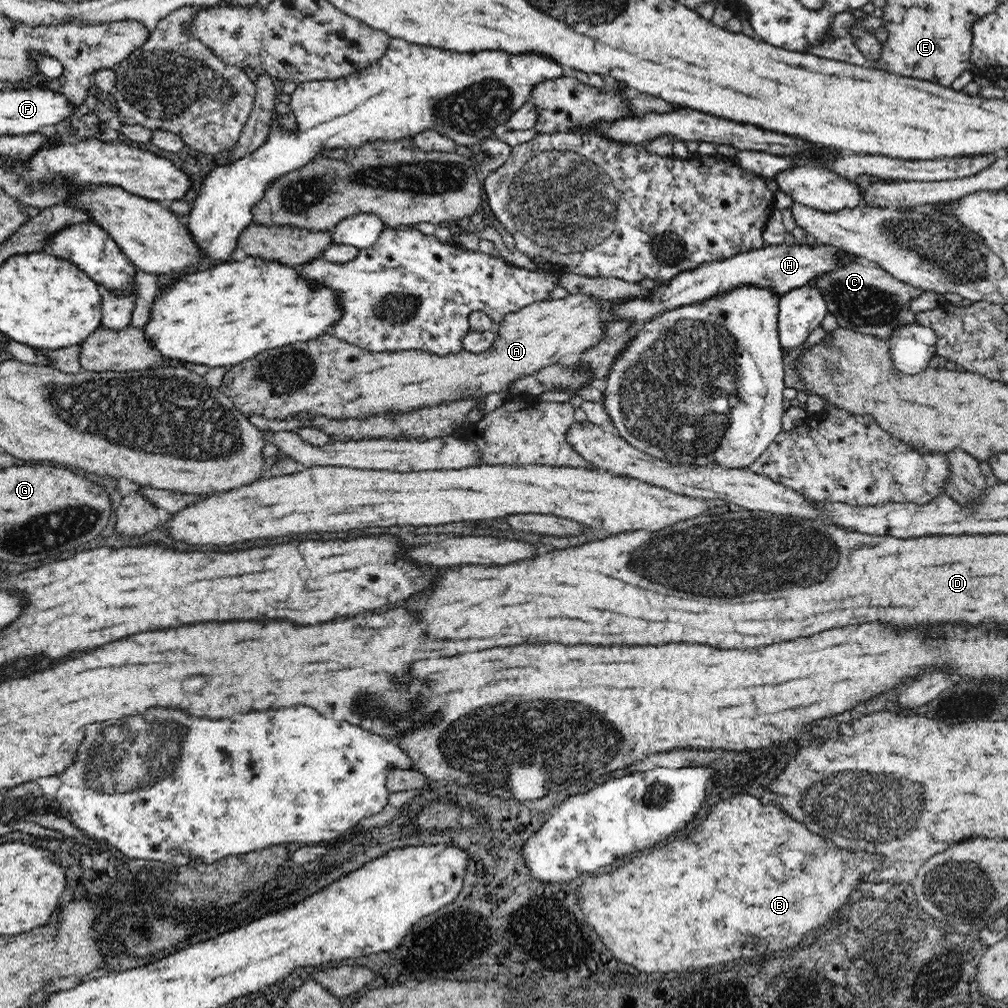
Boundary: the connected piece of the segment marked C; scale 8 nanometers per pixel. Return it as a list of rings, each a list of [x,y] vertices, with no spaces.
[[[854,255],[843,258],[841,266],[835,272],[821,275],[807,284],[818,287],[826,299],[828,312],[835,315],[840,327],[880,339],[888,339],[899,326],[916,322],[916,312],[909,309],[909,304],[924,292]]]

